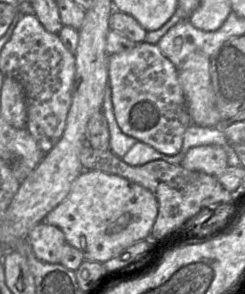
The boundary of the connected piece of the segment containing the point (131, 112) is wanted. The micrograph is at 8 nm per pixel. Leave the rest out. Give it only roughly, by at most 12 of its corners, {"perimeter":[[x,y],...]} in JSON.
{"perimeter":[[157,45],[109,55],[122,132],[179,153],[192,122]]}

